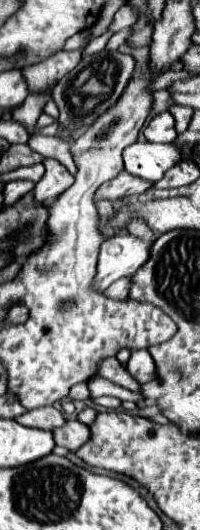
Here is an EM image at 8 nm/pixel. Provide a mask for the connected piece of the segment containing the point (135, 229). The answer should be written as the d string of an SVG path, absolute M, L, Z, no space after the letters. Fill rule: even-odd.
M132 219L130 223L126 223L126 231L134 233L134 235L138 235L138 237L146 239L146 241L152 241L152 239L156 239L154 231L150 231L150 229L148 229L148 225L146 225L142 219Z

